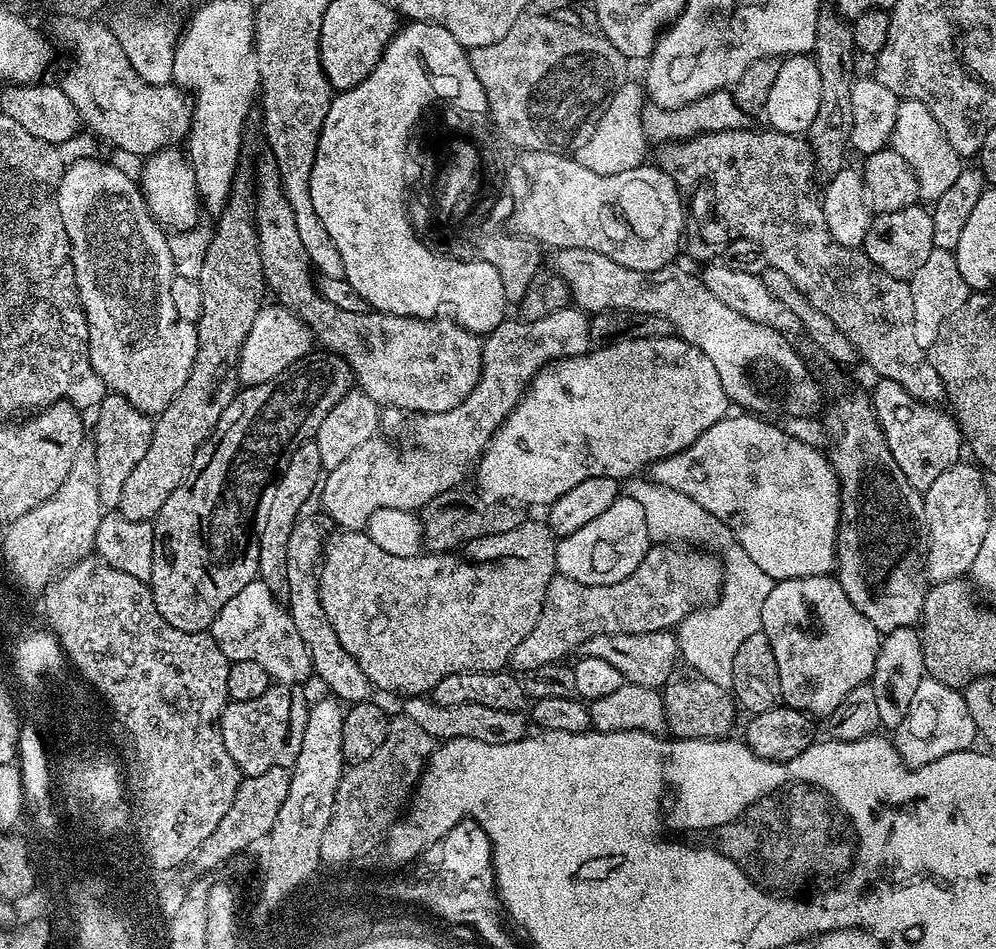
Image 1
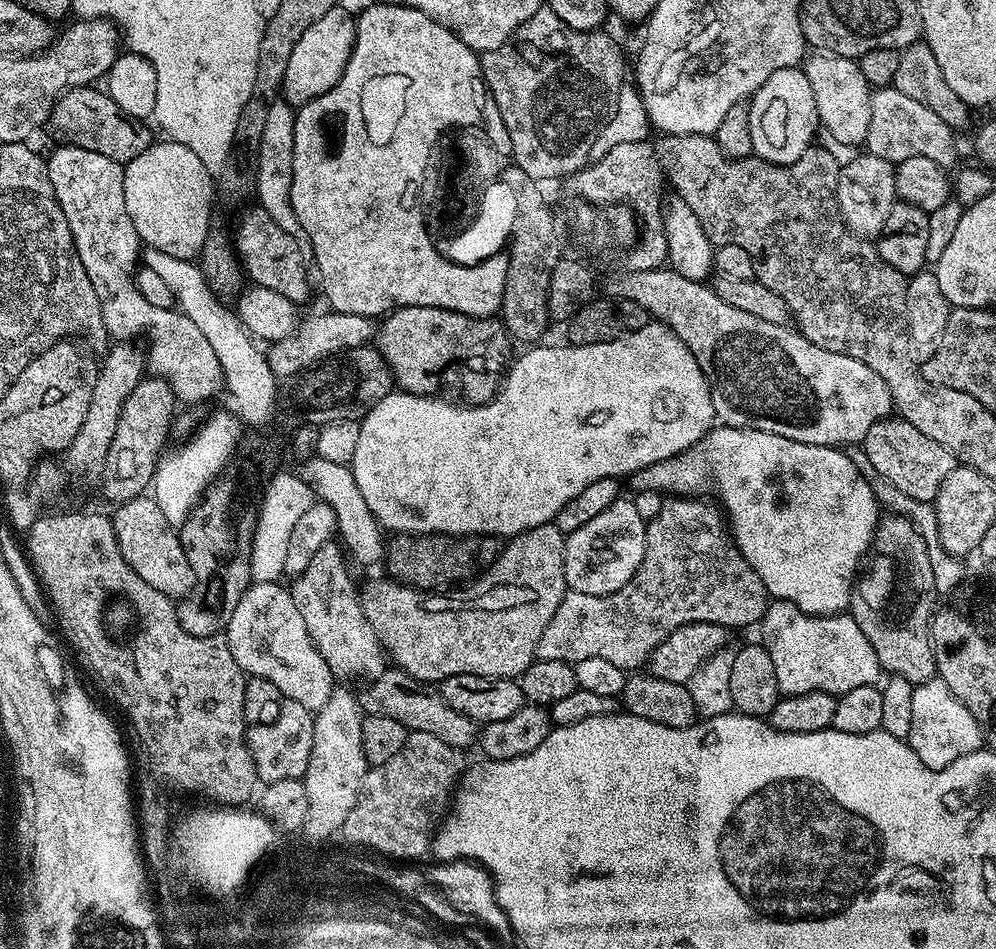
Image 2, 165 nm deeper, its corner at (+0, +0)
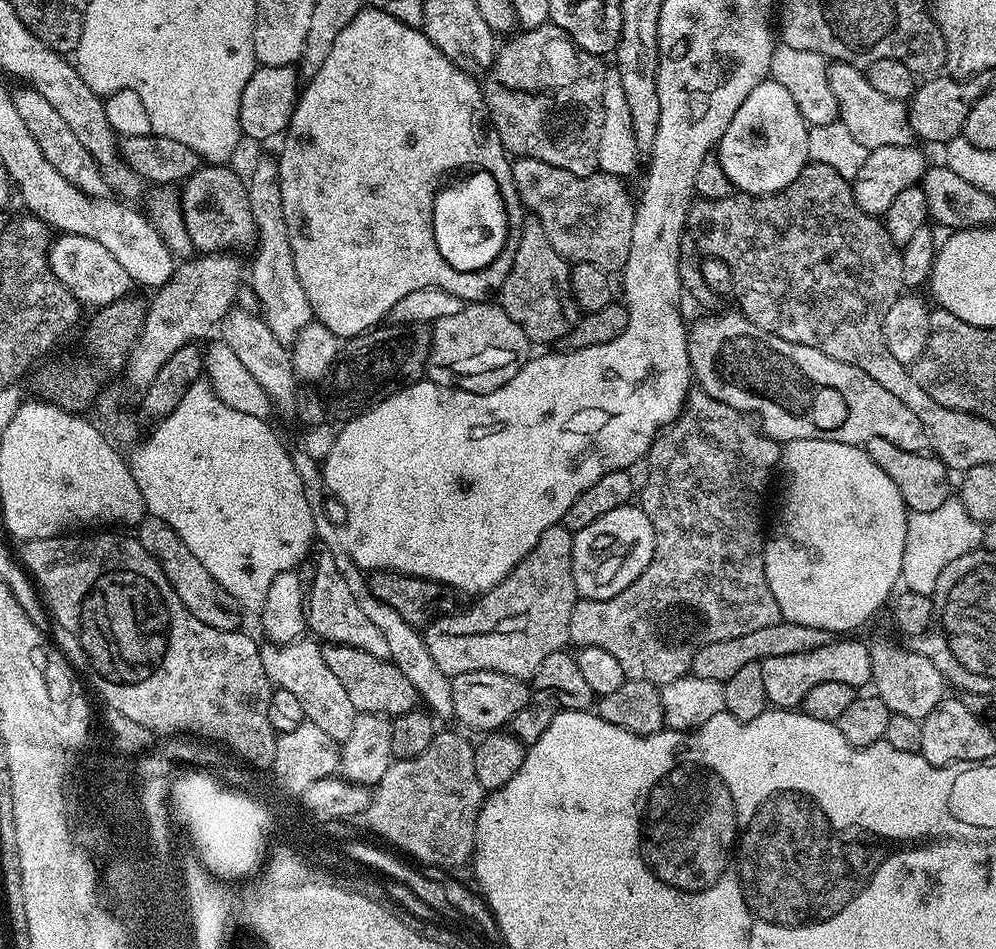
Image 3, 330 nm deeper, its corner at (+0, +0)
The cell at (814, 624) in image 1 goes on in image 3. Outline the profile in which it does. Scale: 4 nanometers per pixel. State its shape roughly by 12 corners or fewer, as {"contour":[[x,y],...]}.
{"contour":[[832,638],[759,661],[769,705],[799,709],[822,682],[863,689],[867,643]]}

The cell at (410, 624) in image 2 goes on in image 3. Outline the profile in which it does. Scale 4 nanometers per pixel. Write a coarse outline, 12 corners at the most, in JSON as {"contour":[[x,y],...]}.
{"contour":[[542,534],[480,604],[423,629],[451,678],[527,681],[569,643],[572,537]]}

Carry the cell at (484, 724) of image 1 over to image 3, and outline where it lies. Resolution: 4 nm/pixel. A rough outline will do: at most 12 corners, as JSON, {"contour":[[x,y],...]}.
{"contour":[[345,644],[323,649],[357,713],[395,718],[421,696],[398,666]]}

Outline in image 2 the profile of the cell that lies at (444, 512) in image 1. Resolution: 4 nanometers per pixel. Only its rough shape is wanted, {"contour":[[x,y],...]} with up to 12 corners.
{"contour":[[396,534],[387,541],[387,575],[440,590],[455,572],[492,564],[494,536],[453,539]]}

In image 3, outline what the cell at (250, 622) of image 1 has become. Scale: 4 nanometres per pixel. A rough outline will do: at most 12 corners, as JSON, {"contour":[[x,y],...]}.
{"contour":[[269,643],[273,685],[302,702],[307,723],[343,742],[358,715],[321,645]]}

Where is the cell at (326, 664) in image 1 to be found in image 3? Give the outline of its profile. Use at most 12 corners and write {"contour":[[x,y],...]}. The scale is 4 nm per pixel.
{"contour":[[335,555],[316,560],[306,628],[328,644],[389,659]]}

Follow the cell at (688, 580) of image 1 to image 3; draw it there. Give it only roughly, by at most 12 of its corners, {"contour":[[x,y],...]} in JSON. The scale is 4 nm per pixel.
{"contour":[[689,391],[652,443],[650,566],[568,638],[629,680],[781,623],[764,495],[782,448]]}

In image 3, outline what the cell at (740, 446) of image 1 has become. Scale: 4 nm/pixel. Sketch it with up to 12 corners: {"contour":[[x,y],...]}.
{"contour":[[855,444],[783,445],[766,582],[829,634],[889,603],[910,510]]}

